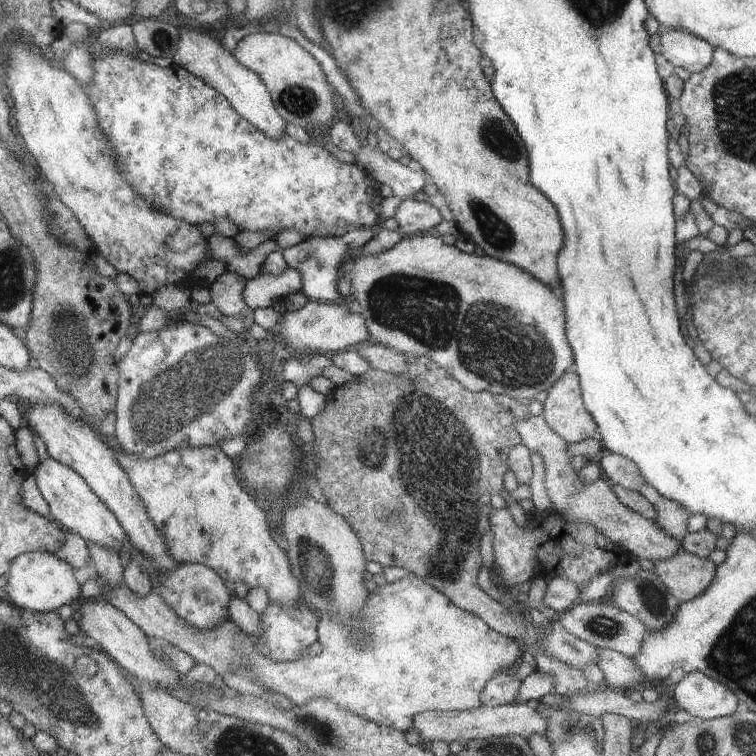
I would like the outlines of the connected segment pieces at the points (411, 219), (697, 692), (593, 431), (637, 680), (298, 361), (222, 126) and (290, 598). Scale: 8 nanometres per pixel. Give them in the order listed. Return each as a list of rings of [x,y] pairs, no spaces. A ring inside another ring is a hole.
[[[410,197],[399,204],[393,217],[399,224],[400,232],[405,236],[436,228],[443,221],[439,209],[426,201],[416,201]]]
[[[694,671],[668,688],[676,707],[696,719],[730,716],[738,708],[739,698],[725,685],[703,672]]]
[[[574,369],[566,371],[547,390],[543,405],[542,415],[548,426],[568,444],[600,438],[598,425],[584,406],[579,376]]]
[[[598,649],[598,652],[597,665],[604,673],[606,687],[628,692],[634,688],[655,685],[647,685],[648,681],[630,657],[612,649]]]
[[[312,354],[295,357],[286,361],[283,366],[281,380],[293,382],[297,387],[308,385],[310,380],[321,376],[324,369],[332,366],[330,354]]]
[[[100,51],[92,58],[95,70],[93,81],[82,86],[83,91],[93,104],[95,113],[98,115],[98,122],[101,122],[101,128],[107,137],[107,143],[116,152],[116,164],[118,164],[119,173],[156,210],[197,227],[203,222],[210,222],[210,224],[214,225],[214,221],[227,218],[237,226],[238,230],[250,230],[250,232],[296,230],[296,232],[300,232],[301,237],[302,235],[307,237],[306,239],[311,239],[312,237],[341,237],[359,228],[370,229],[380,222],[381,203],[377,204],[374,200],[377,195],[380,196],[380,186],[356,162],[341,162],[320,144],[303,144],[287,134],[279,139],[268,138],[253,124],[242,118],[238,111],[234,110],[234,107],[228,102],[228,99],[224,98],[223,94],[214,90],[214,87],[207,85],[201,78],[195,77],[189,70],[180,68],[178,65],[172,64],[171,67],[162,68],[120,51]]]
[[[115,442],[108,443],[112,447],[113,455],[116,462],[122,467],[122,470],[128,475],[129,481],[136,489],[137,495],[142,499],[148,516],[152,519],[152,522],[157,526],[158,532],[165,540],[165,545],[169,550],[169,553],[177,560],[178,564],[185,565],[186,563],[200,563],[212,570],[216,571],[216,574],[223,580],[233,580],[244,582],[247,588],[250,590],[257,586],[262,586],[266,590],[270,601],[278,601],[279,603],[286,603],[289,605],[294,601],[300,599],[301,589],[299,588],[299,582],[291,571],[289,563],[289,557],[286,552],[280,548],[280,546],[272,539],[267,517],[265,516],[265,507],[258,502],[246,488],[240,482],[238,478],[238,472],[236,471],[236,464],[232,462],[225,452],[219,446],[216,447],[186,447],[183,449],[176,449],[167,452],[166,454],[154,457],[153,459],[142,460],[133,454],[124,453],[121,448],[118,448]]]

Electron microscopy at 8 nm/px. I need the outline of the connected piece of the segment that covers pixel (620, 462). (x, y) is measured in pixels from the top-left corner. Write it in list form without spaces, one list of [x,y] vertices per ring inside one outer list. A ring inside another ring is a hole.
[[[618,453],[602,456],[598,465],[604,470],[604,474],[607,476],[610,484],[636,492],[645,484],[645,480],[642,478],[636,463],[620,456]]]

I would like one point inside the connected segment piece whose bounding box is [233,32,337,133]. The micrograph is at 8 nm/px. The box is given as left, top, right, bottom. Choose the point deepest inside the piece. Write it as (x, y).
(302, 95)

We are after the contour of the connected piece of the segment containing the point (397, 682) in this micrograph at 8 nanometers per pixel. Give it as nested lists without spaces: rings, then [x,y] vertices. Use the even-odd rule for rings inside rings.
[[[93,573],[91,578],[96,579],[101,587],[100,598],[110,603],[114,608],[123,612],[136,626],[139,626],[151,639],[164,639],[169,644],[178,646],[178,649],[186,654],[190,654],[195,662],[203,662],[214,668],[217,675],[222,676],[224,673],[231,673],[232,671],[239,673],[246,673],[254,682],[258,681],[270,690],[278,694],[287,696],[294,705],[305,705],[308,701],[315,698],[323,698],[334,701],[341,709],[346,709],[351,713],[357,714],[361,717],[366,717],[368,720],[375,722],[383,727],[392,727],[400,732],[406,733],[411,728],[411,722],[414,715],[425,713],[426,711],[434,712],[448,712],[448,711],[465,711],[478,708],[482,705],[481,692],[485,684],[494,678],[494,675],[501,670],[508,667],[514,667],[516,664],[517,653],[521,653],[524,648],[510,637],[502,636],[494,632],[481,618],[478,618],[474,613],[461,609],[456,606],[442,591],[430,586],[423,578],[409,573],[405,578],[388,582],[388,584],[378,585],[376,590],[369,592],[366,595],[363,605],[355,610],[355,613],[349,615],[337,615],[334,611],[322,611],[319,613],[319,623],[317,631],[319,634],[319,642],[323,646],[322,653],[319,655],[308,655],[297,661],[288,661],[285,663],[277,663],[271,661],[269,658],[263,657],[254,647],[253,642],[245,634],[242,637],[234,628],[234,622],[224,621],[215,626],[214,629],[199,629],[190,623],[187,623],[183,618],[177,614],[163,602],[163,598],[154,590],[145,595],[137,595],[130,590],[130,587],[124,582],[116,585],[114,588],[105,587],[100,582],[97,574]]]

